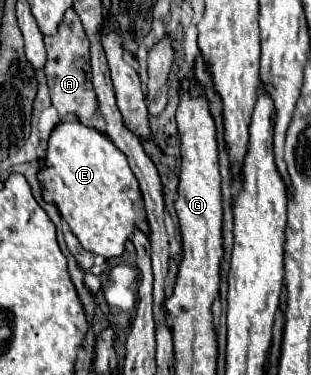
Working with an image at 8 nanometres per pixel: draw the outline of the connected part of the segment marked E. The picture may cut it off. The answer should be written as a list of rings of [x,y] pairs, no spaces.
[[[59,123],[49,137],[47,157],[41,161],[41,167],[43,169],[39,173],[39,181],[43,185],[45,201],[57,205],[61,217],[67,221],[85,251],[101,255],[105,259],[121,257],[125,243],[135,229],[149,237],[149,223],[139,183],[127,163],[127,157],[113,145],[113,141],[105,133],[97,133],[83,123]]]

